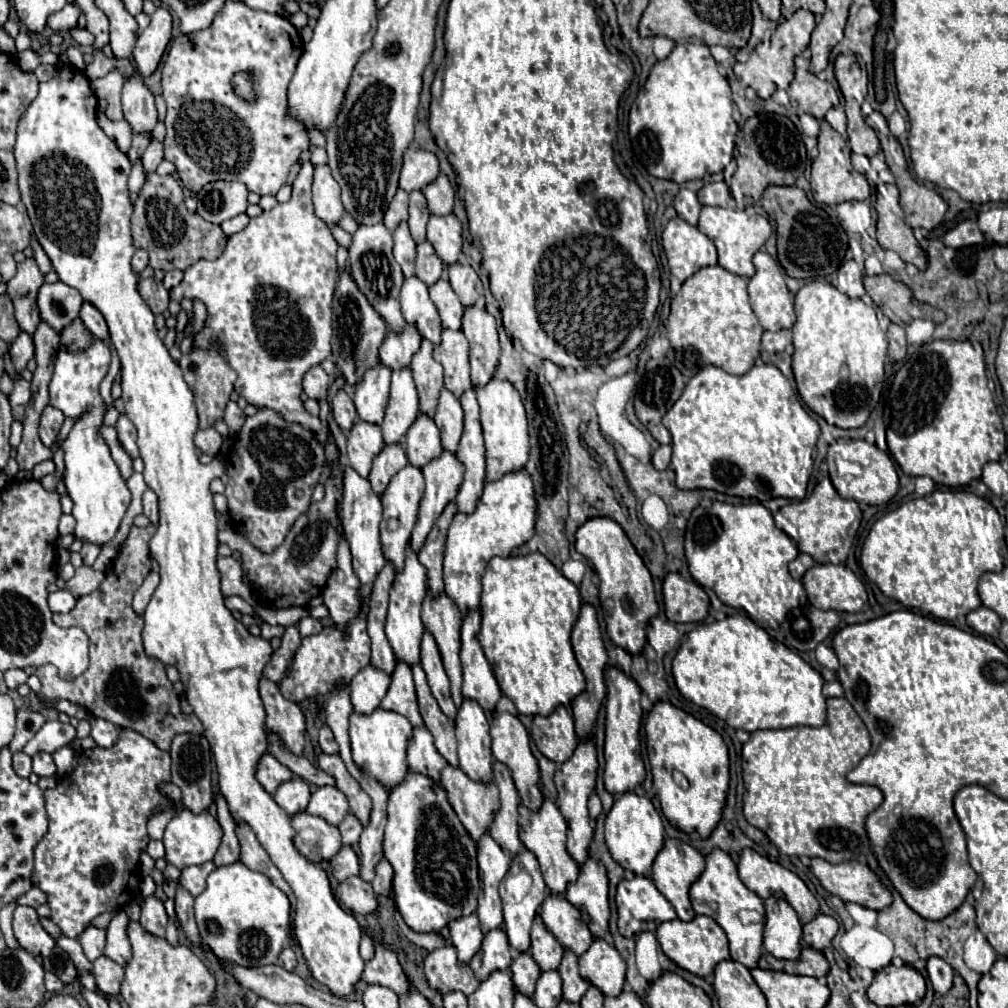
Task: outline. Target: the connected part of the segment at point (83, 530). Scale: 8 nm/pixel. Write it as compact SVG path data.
M96 340L82 354L58 352L56 368L50 380L50 404L64 412L64 416L74 416L76 424L64 442L64 482L66 490L74 502L72 516L76 518L74 536L84 544L106 546L118 532L120 522L130 506L130 490L126 480L120 476L104 438L98 434L106 406L100 398L100 382L104 380L110 366L110 350L102 340Z

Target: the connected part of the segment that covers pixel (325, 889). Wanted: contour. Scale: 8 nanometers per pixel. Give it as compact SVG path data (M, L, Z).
M70 64L60 66L56 78L40 84L36 100L28 106L24 118L20 120L14 156L22 204L28 208L34 234L48 258L52 260L58 278L64 284L76 288L86 302L94 304L108 324L112 344L116 346L122 364L122 400L126 406L126 416L138 430L138 450L140 458L144 460L144 480L158 494L160 520L156 534L150 540L150 556L160 564L160 584L144 612L144 648L148 656L158 658L164 664L174 664L178 668L182 684L186 688L186 698L194 708L194 714L202 722L204 736L210 742L218 768L220 792L224 794L234 820L250 824L256 838L268 852L276 868L282 872L284 880L290 884L296 896L294 936L306 958L310 974L332 994L350 996L356 992L356 984L360 982L364 972L364 960L358 952L358 942L362 936L358 920L352 914L344 912L336 902L328 882L328 874L318 864L312 864L310 860L298 854L292 844L294 828L290 826L288 814L254 778L256 762L266 752L266 714L258 696L258 680L262 676L264 664L272 656L272 646L266 638L252 636L246 626L232 616L220 592L220 572L216 568L216 510L208 486L214 478L220 478L224 474L225 464L220 457L215 457L210 464L200 464L194 446L198 416L192 390L184 382L180 366L170 358L164 342L158 338L154 314L138 294L138 274L134 274L130 268L130 258L136 252L130 238L132 204L126 186L130 162L128 156L120 152L116 144L112 144L112 140L96 124L96 102L98 100L90 90L88 78Z

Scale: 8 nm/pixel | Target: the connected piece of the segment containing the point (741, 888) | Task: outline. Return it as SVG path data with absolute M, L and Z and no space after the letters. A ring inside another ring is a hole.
M714 848L708 856L704 856L706 860L706 868L704 872L698 876L698 880L690 886L690 900L692 906L696 910L696 914L706 914L710 918L714 918L722 930L728 936L730 942L730 958L736 962L742 962L746 968L756 968L756 962L762 954L762 916L764 916L764 902L760 896L756 896L752 890L748 890L742 880L738 878L738 870L734 860L730 858L728 852ZM742 912L756 912L756 920L754 922L744 922L742 920Z

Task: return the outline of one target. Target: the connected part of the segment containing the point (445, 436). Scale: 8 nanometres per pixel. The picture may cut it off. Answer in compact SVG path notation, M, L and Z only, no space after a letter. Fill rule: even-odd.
M446 388L440 394L440 402L436 408L436 416L434 422L440 430L440 438L442 438L442 448L446 452L456 452L460 436L462 436L462 426L464 426L464 412L460 402L452 396L452 392L448 392Z

